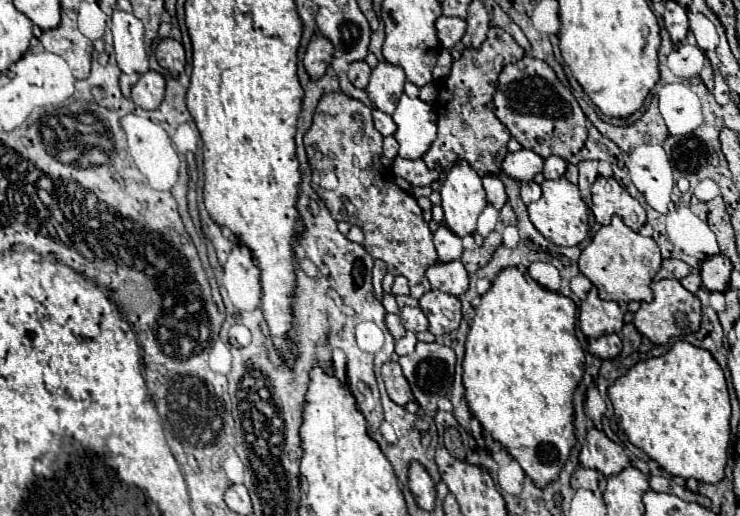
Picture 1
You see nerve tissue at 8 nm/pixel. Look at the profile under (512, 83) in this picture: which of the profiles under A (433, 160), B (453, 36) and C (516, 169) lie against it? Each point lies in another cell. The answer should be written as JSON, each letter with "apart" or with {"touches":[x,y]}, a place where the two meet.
{"A":{"touches":[494,93]},"B":"apart","C":{"touches":[534,152]}}

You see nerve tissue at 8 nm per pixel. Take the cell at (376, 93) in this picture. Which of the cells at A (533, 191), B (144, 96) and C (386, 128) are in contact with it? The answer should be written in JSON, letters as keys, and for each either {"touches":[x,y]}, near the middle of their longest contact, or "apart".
{"A":"apart","B":"apart","C":{"touches":[382,111]}}

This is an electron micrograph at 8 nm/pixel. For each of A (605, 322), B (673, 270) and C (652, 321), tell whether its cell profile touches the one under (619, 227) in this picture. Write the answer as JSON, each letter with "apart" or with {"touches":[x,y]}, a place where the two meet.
{"A":{"touches":[606,299]},"B":{"touches":[658,270]},"C":{"touches":[652,293]}}

